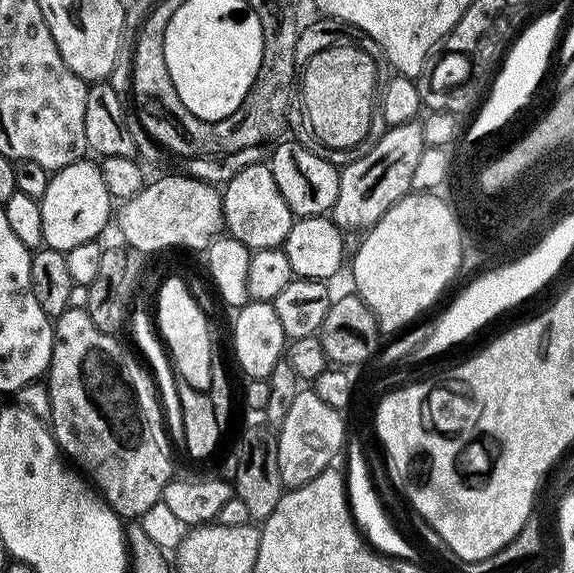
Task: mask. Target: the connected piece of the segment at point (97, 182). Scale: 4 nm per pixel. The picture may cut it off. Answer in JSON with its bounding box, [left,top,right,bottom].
[39,160,114,252]

